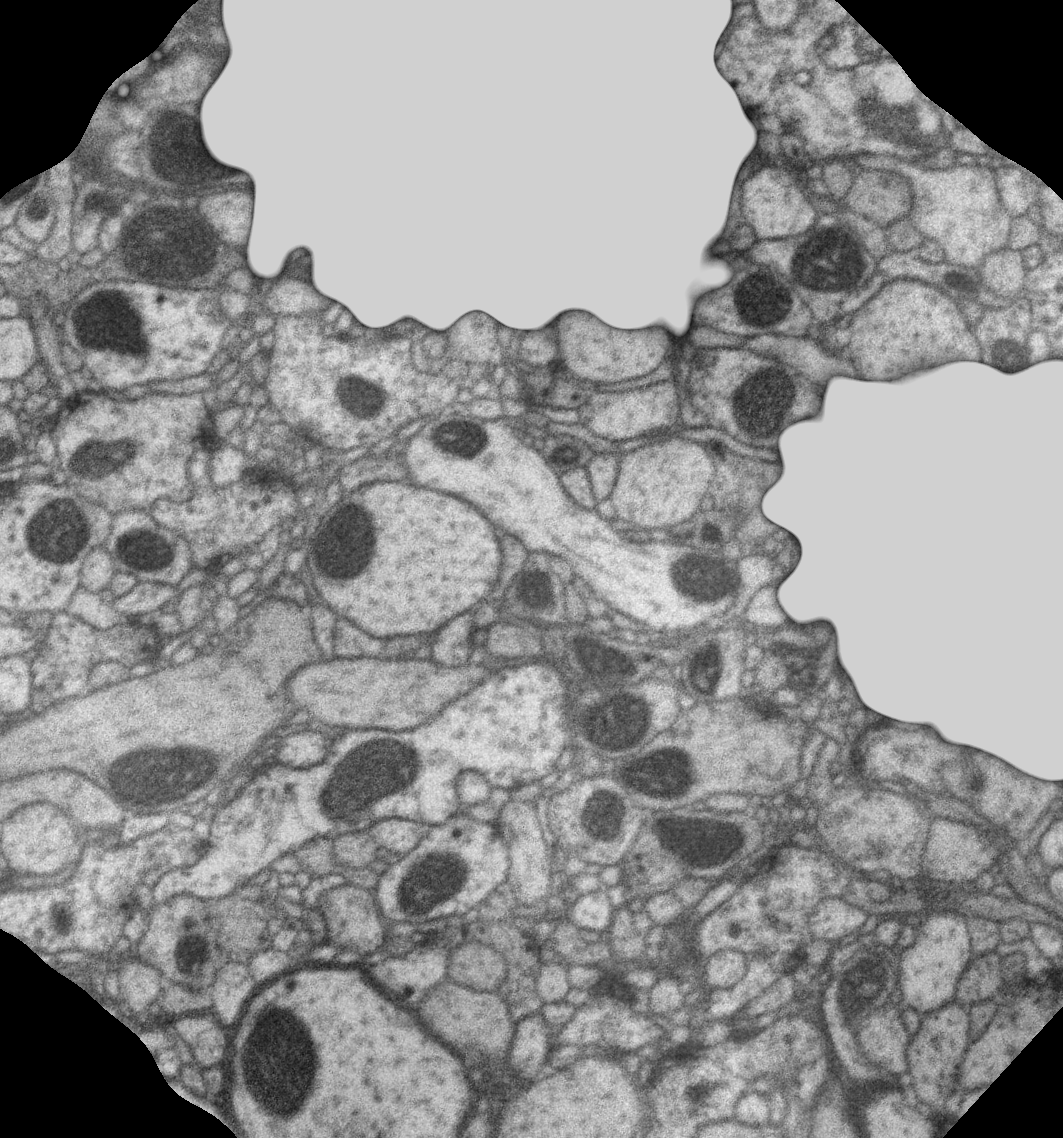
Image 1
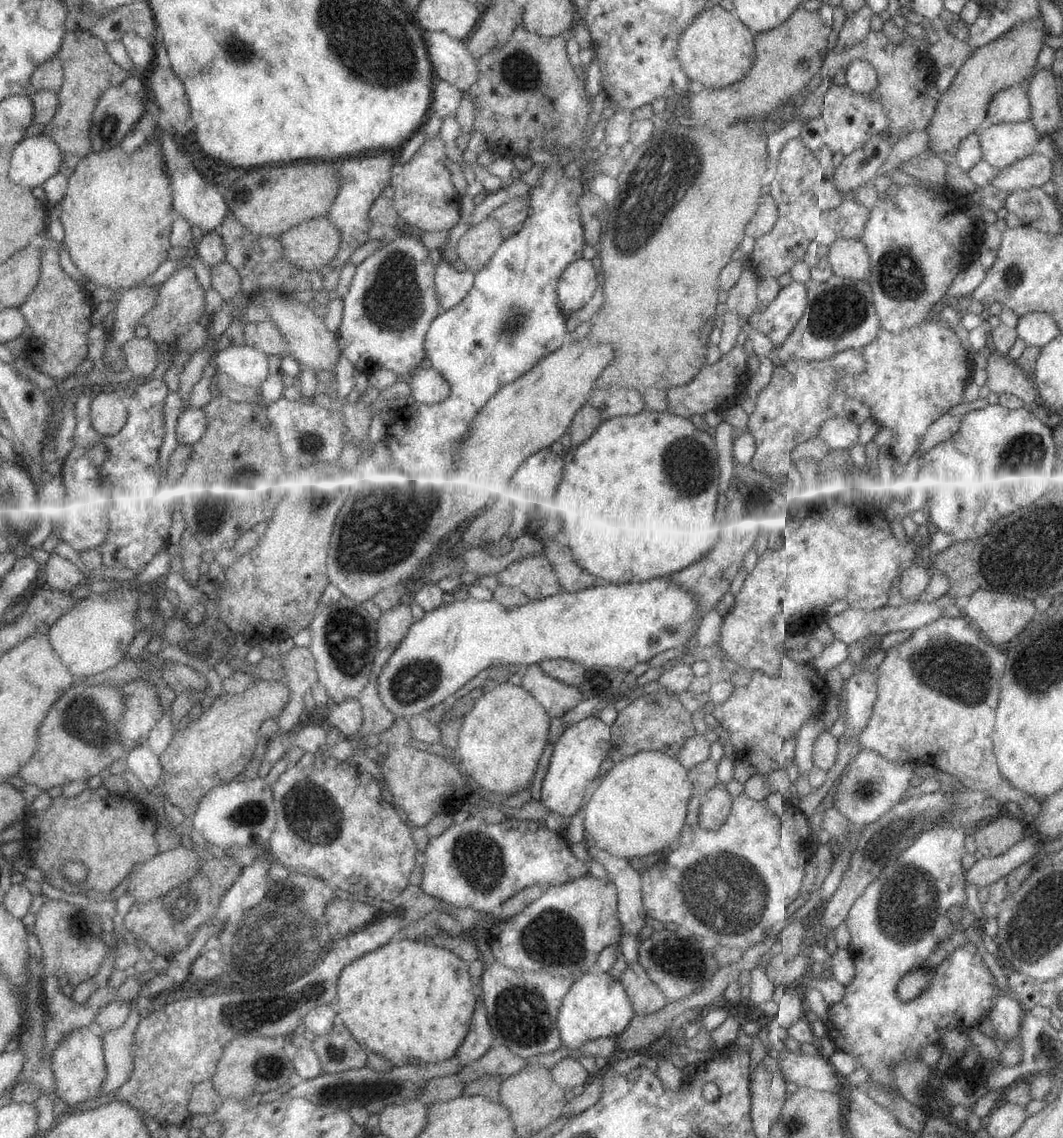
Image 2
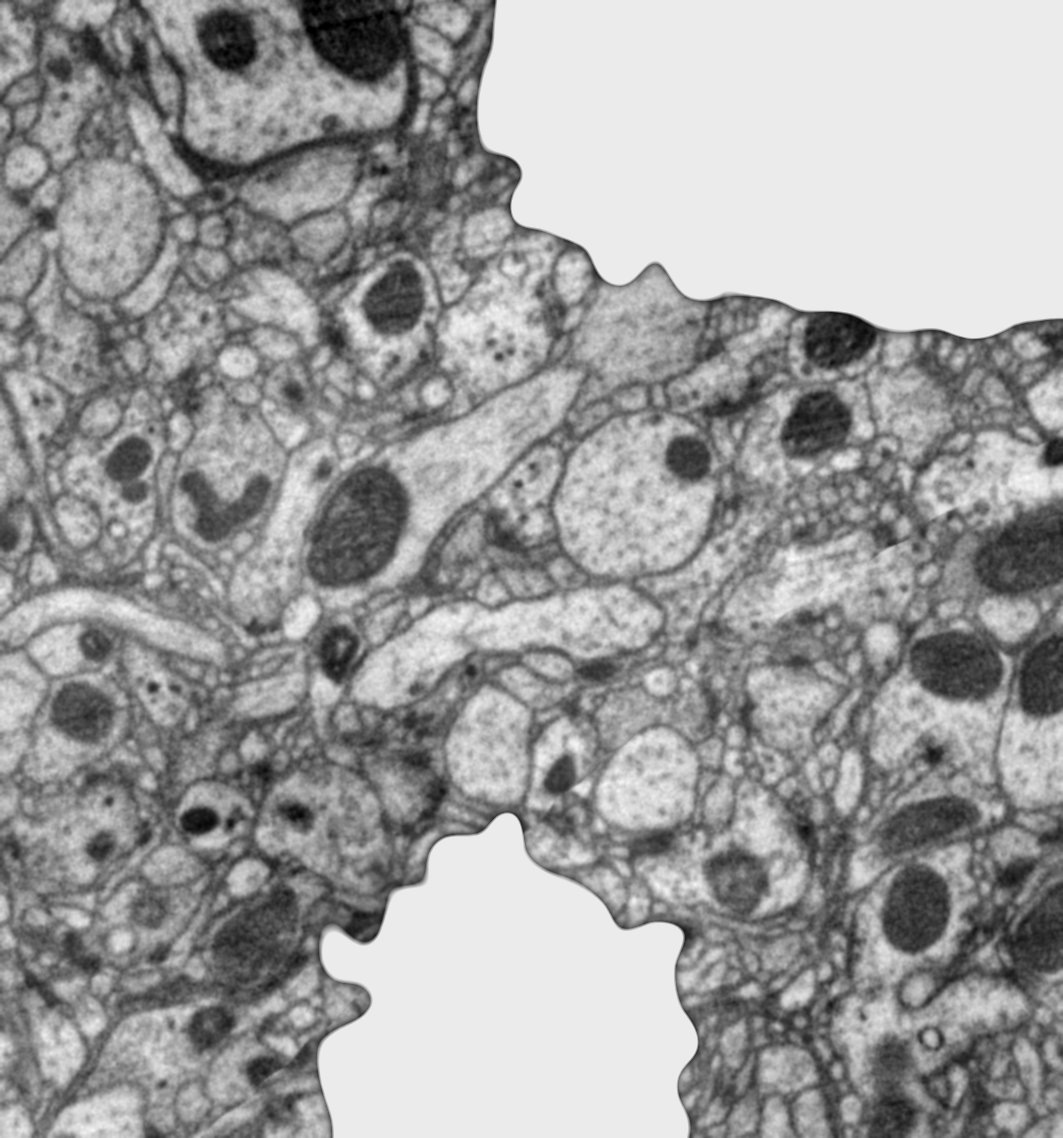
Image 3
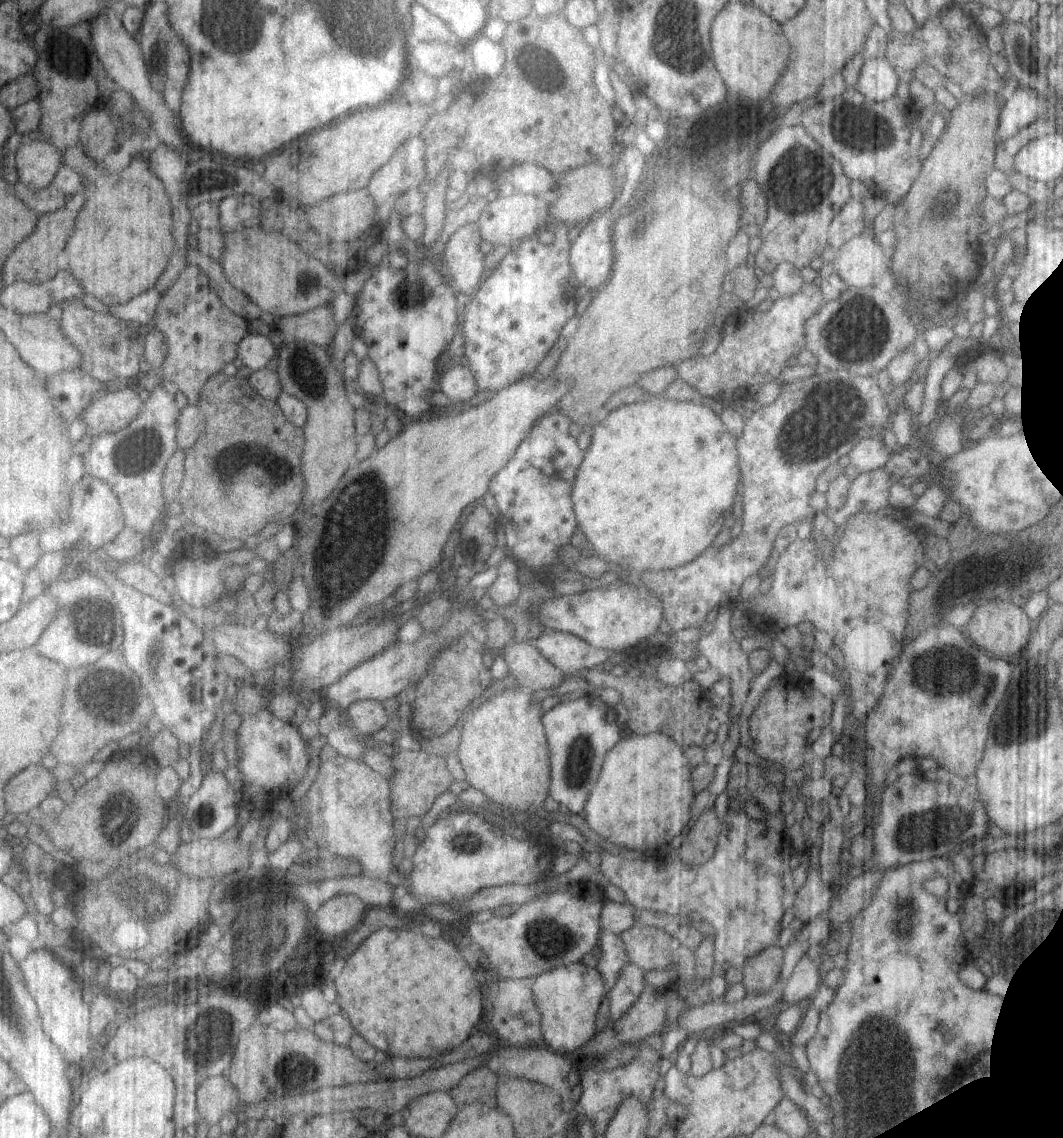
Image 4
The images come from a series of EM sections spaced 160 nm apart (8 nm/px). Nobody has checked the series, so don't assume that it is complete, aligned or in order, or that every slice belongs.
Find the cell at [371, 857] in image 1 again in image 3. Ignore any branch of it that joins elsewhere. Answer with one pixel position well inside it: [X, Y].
[486, 228]

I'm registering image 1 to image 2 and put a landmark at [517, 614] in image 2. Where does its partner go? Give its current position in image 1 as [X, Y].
[570, 558]

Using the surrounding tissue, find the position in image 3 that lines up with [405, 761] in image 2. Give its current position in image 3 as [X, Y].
[387, 760]

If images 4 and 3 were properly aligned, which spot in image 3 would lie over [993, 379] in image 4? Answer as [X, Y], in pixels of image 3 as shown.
[981, 389]

